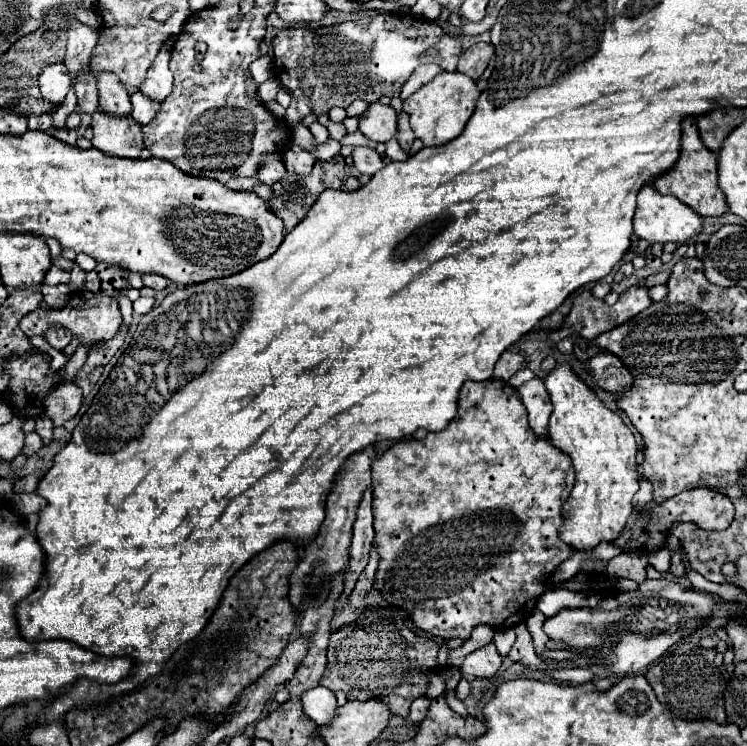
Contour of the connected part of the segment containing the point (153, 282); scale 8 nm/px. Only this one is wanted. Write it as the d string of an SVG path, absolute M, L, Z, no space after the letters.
M142 275L142 283L146 285L146 287L152 287L152 289L156 289L156 291L160 291L160 289L164 289L164 287L168 287L170 285L170 281L166 279L166 277L160 277L160 275Z

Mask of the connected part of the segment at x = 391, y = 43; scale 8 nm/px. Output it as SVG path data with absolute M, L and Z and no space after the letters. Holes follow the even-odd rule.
M380 13L370 15L370 23L360 21L346 21L322 29L302 29L302 27L290 27L290 41L288 31L280 31L272 43L274 47L274 77L280 81L282 87L286 87L292 95L292 103L286 109L286 121L300 123L308 113L322 115L328 113L332 107L348 107L356 99L364 99L368 103L380 101L380 99L392 99L400 95L402 85L408 81L412 71L426 63L438 63L444 71L454 71L456 63L462 53L462 45L458 37L448 35L436 21L426 21L412 15L398 15L398 13ZM306 81L312 87L312 95L306 95L300 87L300 83Z

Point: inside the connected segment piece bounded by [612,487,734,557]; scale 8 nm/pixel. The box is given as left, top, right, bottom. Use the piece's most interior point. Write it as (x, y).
(645, 533)

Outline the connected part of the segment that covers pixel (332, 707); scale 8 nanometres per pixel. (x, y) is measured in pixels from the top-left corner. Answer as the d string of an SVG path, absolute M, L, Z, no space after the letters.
M322 685L312 687L302 695L302 709L316 725L328 725L336 711L336 697Z

